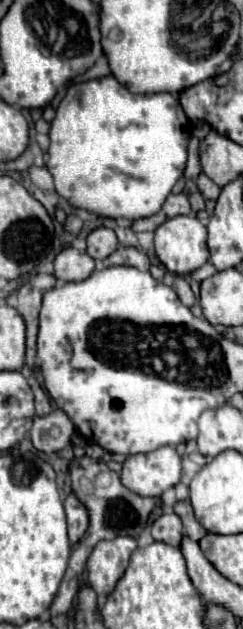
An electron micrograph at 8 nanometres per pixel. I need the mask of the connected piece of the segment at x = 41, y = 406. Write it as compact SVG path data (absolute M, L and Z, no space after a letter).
M36 377L30 379L30 387L32 387L34 399L36 399L36 415L48 415L48 413L52 411L52 405L50 405L48 395L46 395L44 389L40 387L40 383L36 381Z

